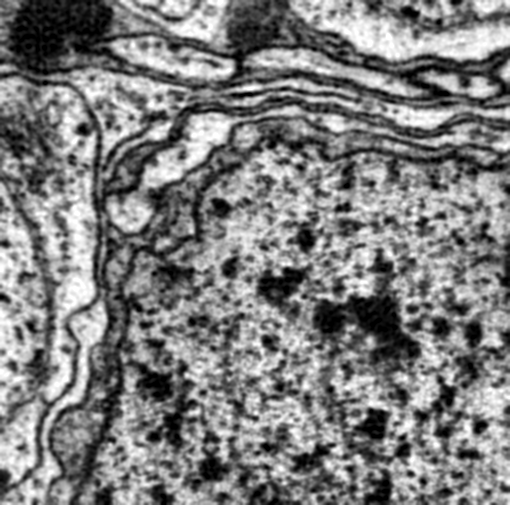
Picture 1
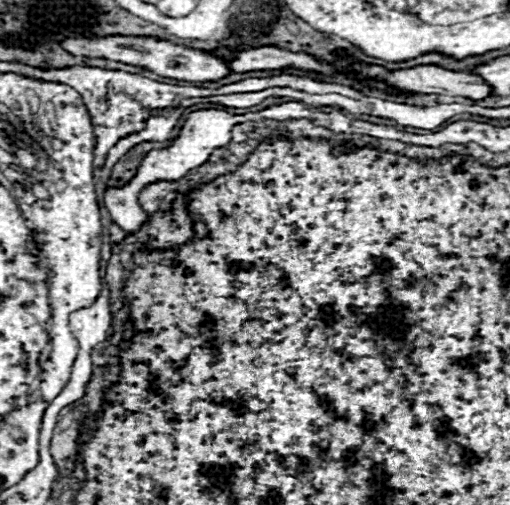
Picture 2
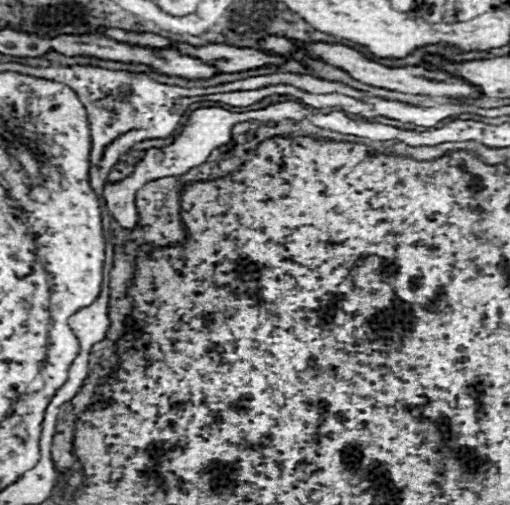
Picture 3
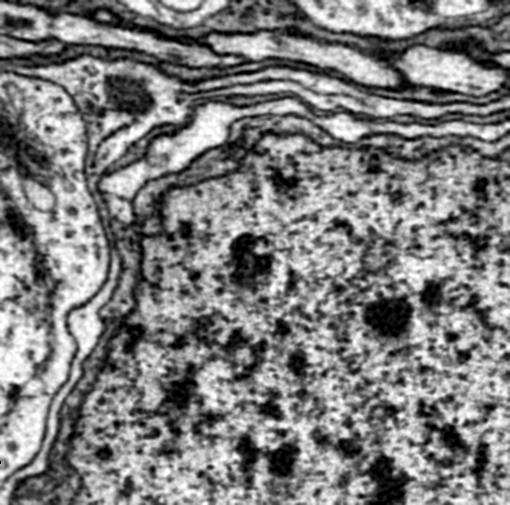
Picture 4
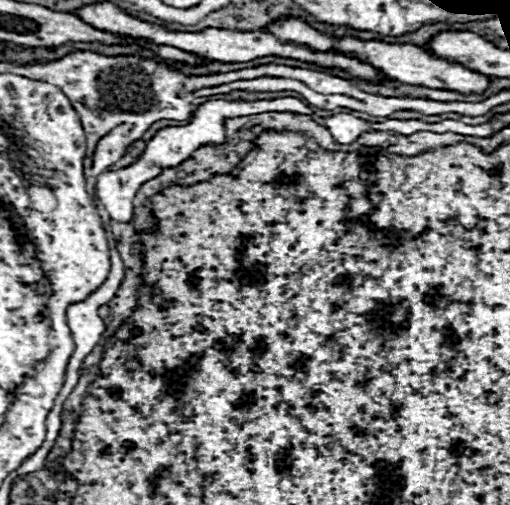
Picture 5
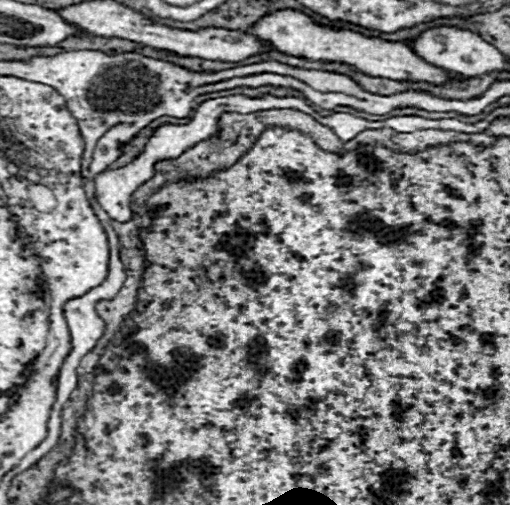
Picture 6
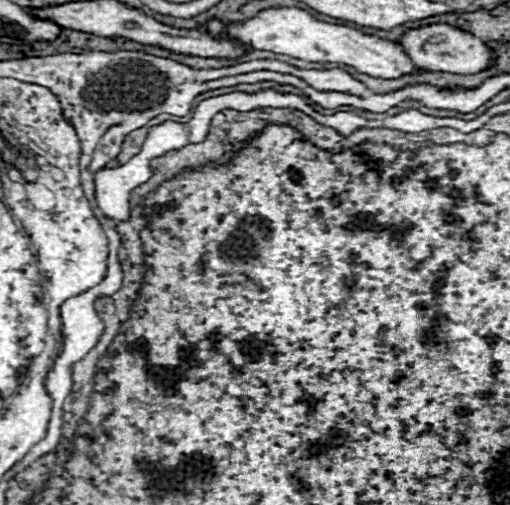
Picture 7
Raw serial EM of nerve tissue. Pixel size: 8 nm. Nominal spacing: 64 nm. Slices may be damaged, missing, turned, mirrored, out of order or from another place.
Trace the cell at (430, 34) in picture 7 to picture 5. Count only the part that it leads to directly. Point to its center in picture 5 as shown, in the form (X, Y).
(476, 54)

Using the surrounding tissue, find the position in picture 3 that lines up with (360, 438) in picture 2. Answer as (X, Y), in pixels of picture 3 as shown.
(360, 438)

